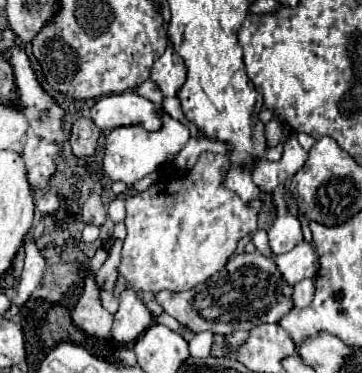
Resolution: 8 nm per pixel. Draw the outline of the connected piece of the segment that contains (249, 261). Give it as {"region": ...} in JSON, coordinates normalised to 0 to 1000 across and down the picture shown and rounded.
{"region":[[[704,673],[655,678],[605,732],[522,780],[439,780],[428,807],[456,828],[456,839],[483,850],[494,871],[511,871],[539,898],[555,887],[622,898],[644,887],[688,887],[721,866],[765,866],[771,850],[782,850],[809,823],[804,791],[809,769],[782,753],[760,700]]]}

